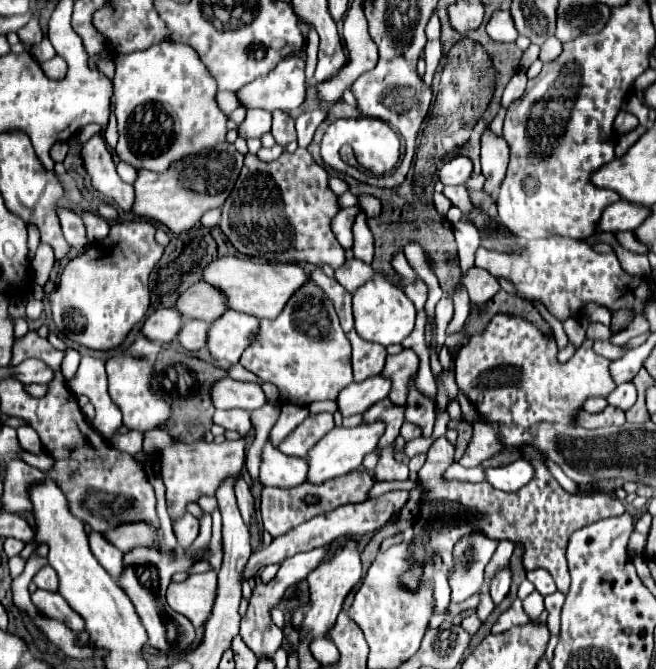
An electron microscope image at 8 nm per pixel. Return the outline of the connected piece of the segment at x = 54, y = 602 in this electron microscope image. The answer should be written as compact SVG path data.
M37 589L37 591L31 595L31 601L33 601L33 605L35 605L41 613L45 613L49 619L55 619L55 621L65 623L71 631L85 633L85 621L67 605L67 601L65 601L59 593L49 593L49 591Z

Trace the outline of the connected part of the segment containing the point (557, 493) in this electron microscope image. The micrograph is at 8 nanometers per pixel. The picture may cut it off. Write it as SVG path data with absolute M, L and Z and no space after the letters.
M445 437L433 441L427 451L427 463L419 471L419 483L425 491L421 499L421 515L415 525L415 553L419 553L419 561L431 561L435 553L441 553L445 565L451 569L451 549L453 545L473 531L485 531L495 539L513 539L515 543L521 541L525 545L523 565L527 571L543 567L547 569L559 591L569 591L571 579L565 561L567 541L573 531L587 523L595 523L599 519L615 517L625 513L625 505L605 493L595 495L571 495L567 493L547 471L543 465L545 455L535 451L533 447L521 447L523 457L535 465L535 479L521 487L517 493L503 493L489 485L475 485L467 481L445 481L443 471L453 463L455 445Z

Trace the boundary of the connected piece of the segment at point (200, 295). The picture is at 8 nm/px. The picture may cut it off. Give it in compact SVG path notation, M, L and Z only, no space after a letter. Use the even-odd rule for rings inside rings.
M201 281L193 287L189 287L185 293L181 293L181 297L177 299L177 307L179 311L183 311L183 317L191 317L191 319L203 319L213 323L215 319L219 319L229 307L227 307L227 297L223 295L223 291L219 291L217 287Z

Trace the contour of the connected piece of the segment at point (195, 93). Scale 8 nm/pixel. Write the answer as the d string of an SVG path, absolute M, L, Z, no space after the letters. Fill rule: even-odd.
M157 43L147 51L135 51L129 55L115 55L115 97L117 97L117 129L119 129L119 143L115 147L121 161L129 163L131 167L165 173L173 163L181 161L183 157L197 153L207 147L215 147L225 141L227 135L227 115L219 109L215 95L217 83L213 75L207 71L203 61L199 59L193 47L183 43Z

